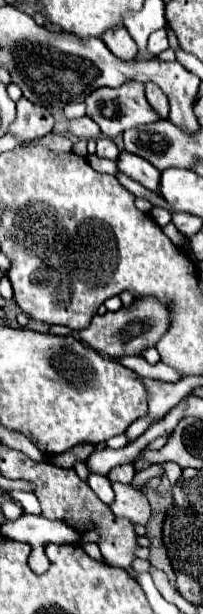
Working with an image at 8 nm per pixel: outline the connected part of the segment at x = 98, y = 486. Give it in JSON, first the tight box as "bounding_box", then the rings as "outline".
{"bounding_box":[88,474,114,504],"outline":[[[90,474],[88,478],[90,488],[96,492],[96,496],[104,502],[104,504],[112,504],[114,502],[114,490],[110,486],[110,480],[100,476],[100,474]]]}

